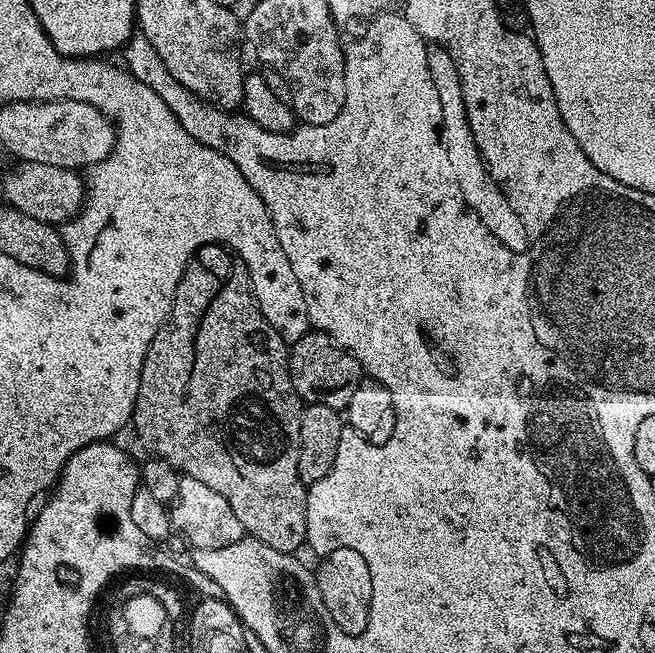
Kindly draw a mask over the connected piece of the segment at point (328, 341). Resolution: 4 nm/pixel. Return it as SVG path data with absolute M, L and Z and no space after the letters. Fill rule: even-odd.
M310 330L302 338L291 341L288 354L288 369L290 370L290 378L294 382L294 390L299 394L301 401L305 405L321 404L337 410L347 409L354 390L358 390L358 386L362 383L362 369L358 361L346 349L338 346L334 342L334 338L330 338L324 332L315 330Z

